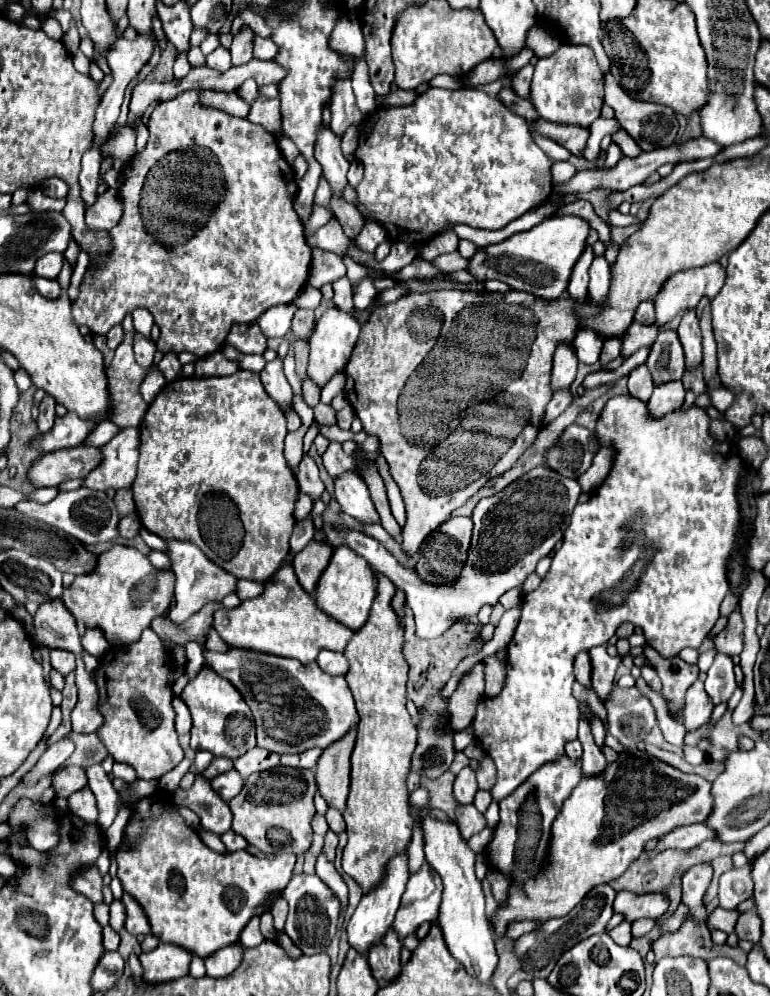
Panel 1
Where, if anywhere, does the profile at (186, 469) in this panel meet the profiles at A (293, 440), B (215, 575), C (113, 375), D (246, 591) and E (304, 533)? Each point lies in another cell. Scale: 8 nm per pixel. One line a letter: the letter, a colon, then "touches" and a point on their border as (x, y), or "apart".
A: touches (283, 451)
B: touches (204, 555)
C: touches (144, 416)
D: touches (251, 580)
E: touches (290, 535)

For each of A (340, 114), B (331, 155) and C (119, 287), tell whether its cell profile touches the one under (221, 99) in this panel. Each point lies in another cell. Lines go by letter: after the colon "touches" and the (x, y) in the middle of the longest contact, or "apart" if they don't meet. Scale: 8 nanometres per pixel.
A: apart
B: apart
C: touches (219, 109)

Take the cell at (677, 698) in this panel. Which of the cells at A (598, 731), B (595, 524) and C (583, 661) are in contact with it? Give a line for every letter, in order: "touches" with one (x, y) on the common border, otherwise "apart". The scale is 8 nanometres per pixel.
A: apart
B: touches (659, 653)
C: apart

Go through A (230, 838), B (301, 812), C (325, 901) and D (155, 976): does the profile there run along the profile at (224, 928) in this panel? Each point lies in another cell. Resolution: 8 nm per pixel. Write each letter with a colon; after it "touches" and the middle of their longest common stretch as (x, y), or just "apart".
A: touches (236, 850)
B: touches (281, 851)
C: touches (287, 885)
D: touches (179, 946)

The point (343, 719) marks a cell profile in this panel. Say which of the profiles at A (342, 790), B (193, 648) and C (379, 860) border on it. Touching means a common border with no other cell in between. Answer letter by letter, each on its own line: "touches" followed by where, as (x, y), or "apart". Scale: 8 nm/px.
A: touches (340, 738)
B: touches (203, 657)
C: touches (353, 700)

